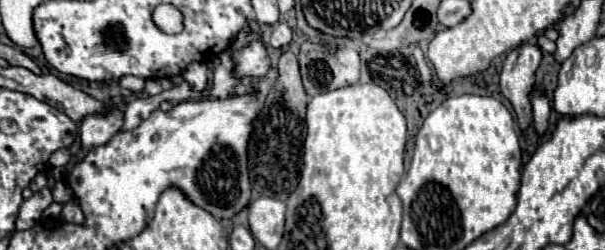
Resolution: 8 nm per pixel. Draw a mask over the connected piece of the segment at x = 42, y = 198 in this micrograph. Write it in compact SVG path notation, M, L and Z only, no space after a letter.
M43 188L41 192L35 192L29 200L23 202L21 210L19 210L19 218L17 218L17 230L27 230L31 228L43 214L43 210L53 202L51 190Z

